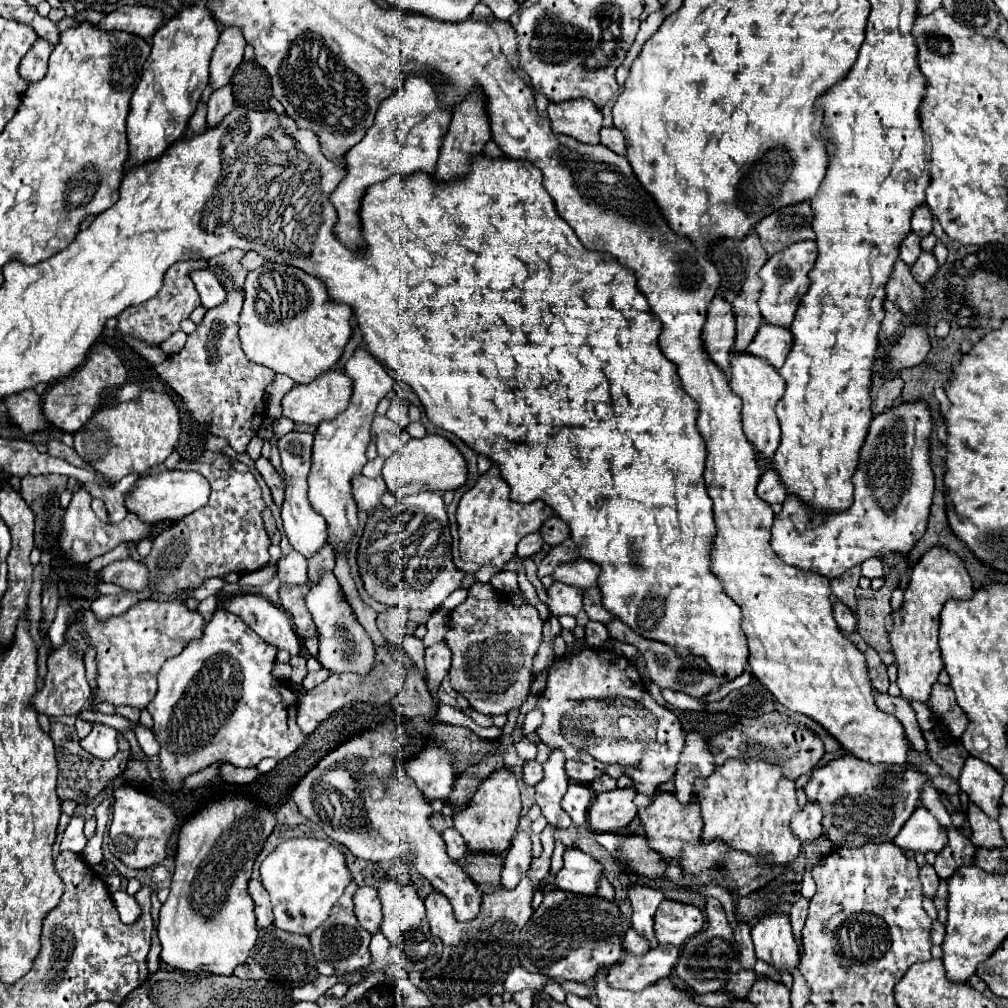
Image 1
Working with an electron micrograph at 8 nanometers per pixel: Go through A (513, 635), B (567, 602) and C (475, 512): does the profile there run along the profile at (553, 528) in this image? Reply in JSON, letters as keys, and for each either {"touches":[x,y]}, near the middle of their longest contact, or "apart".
{"A":"apart","B":"apart","C":{"touches":[543,522]}}

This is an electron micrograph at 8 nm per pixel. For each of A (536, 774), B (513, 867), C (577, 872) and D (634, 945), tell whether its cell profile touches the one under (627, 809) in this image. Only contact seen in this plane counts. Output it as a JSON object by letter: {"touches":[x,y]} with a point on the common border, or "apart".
{"A":"apart","B":"apart","C":"apart","D":"apart"}

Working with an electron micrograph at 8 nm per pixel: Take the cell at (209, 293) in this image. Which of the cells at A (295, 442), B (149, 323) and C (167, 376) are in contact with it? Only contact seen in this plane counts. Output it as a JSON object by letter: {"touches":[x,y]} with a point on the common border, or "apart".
{"A":"apart","B":{"touches":[194,283]},"C":{"touches":[223,289]}}

